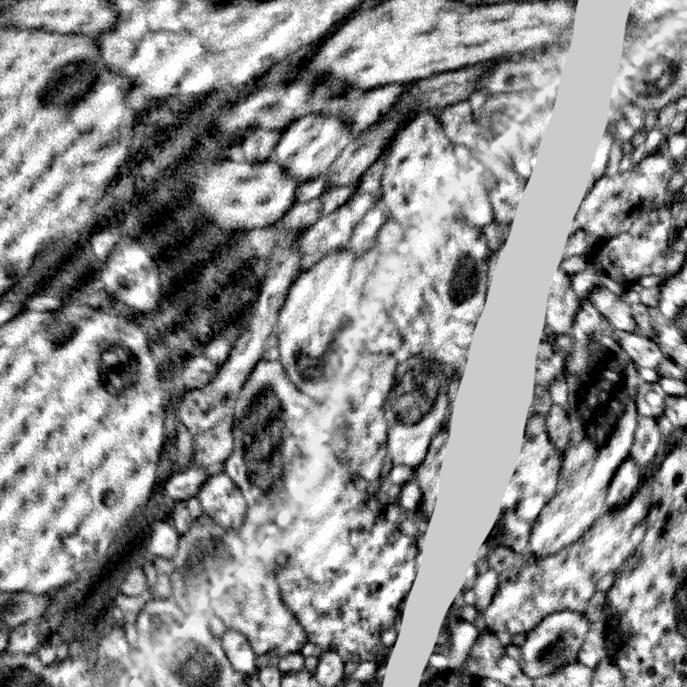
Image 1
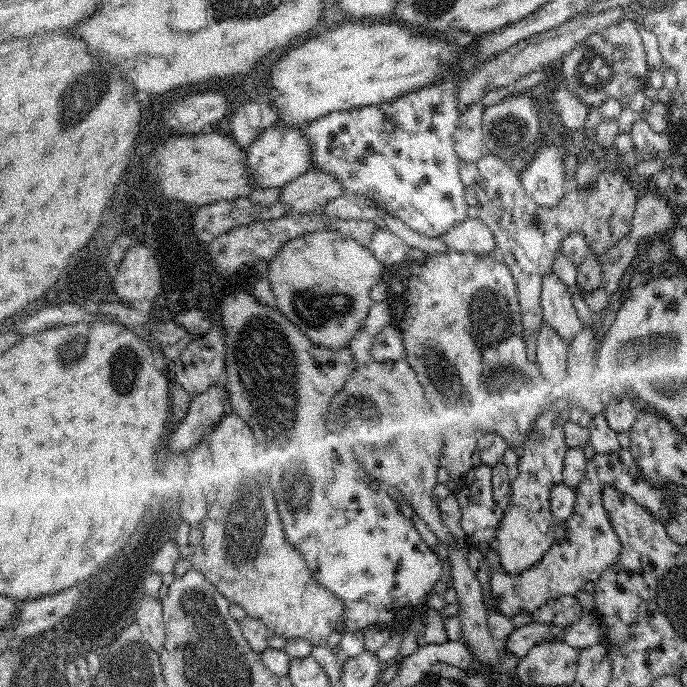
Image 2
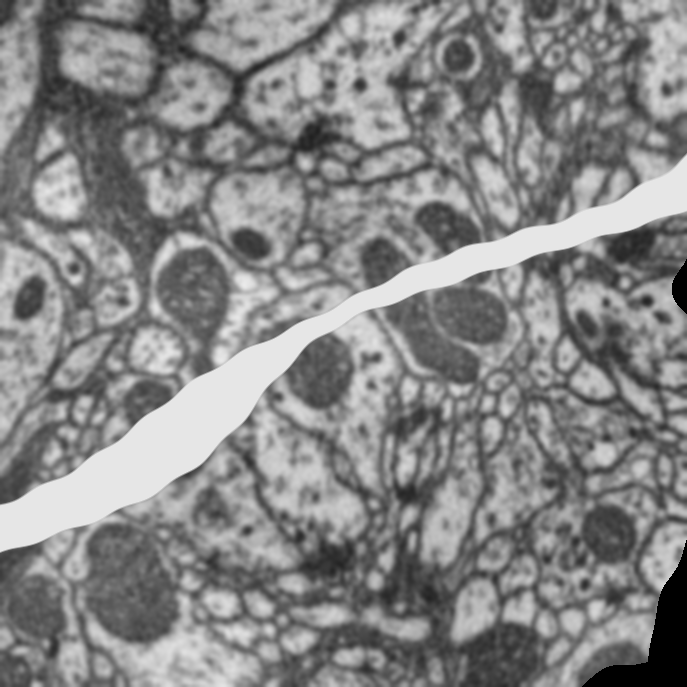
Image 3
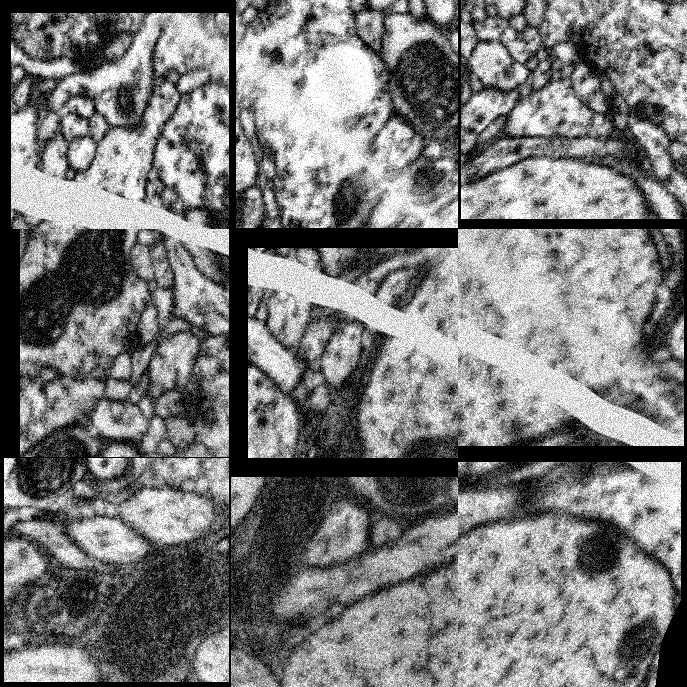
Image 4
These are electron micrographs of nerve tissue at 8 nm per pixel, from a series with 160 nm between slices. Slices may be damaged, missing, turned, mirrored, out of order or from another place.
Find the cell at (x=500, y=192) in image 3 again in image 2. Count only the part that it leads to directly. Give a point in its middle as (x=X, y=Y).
(x=557, y=310)

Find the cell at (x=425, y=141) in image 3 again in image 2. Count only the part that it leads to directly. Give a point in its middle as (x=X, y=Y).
(x=527, y=239)

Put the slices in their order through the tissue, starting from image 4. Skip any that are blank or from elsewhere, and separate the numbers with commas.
4, 1, 2, 3

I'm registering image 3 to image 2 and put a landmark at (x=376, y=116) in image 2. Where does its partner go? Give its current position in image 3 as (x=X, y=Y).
(x=342, y=48)

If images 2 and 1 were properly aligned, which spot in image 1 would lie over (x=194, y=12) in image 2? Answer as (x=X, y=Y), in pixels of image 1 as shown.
(x=171, y=16)

